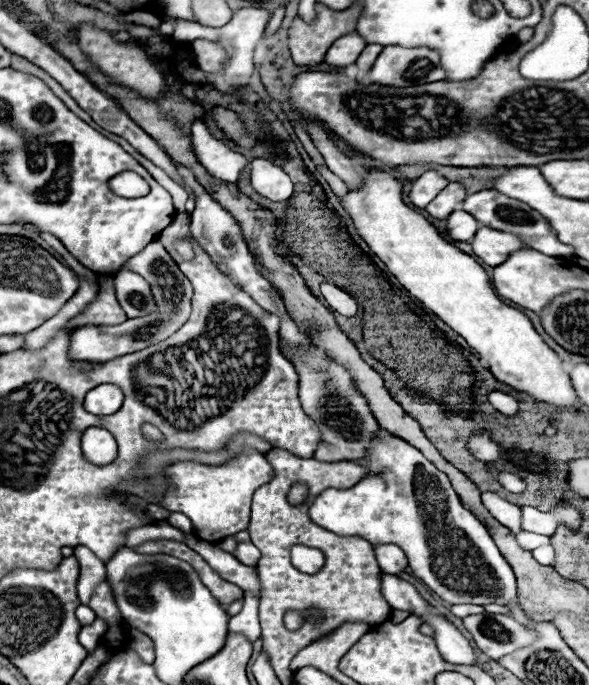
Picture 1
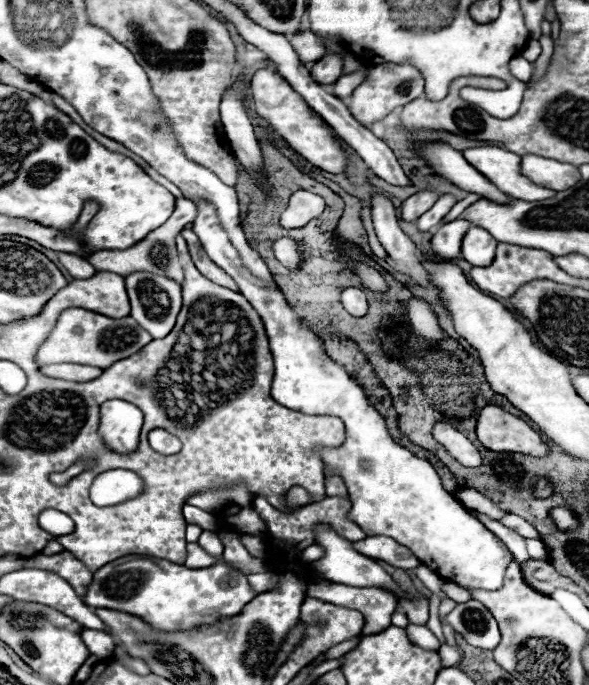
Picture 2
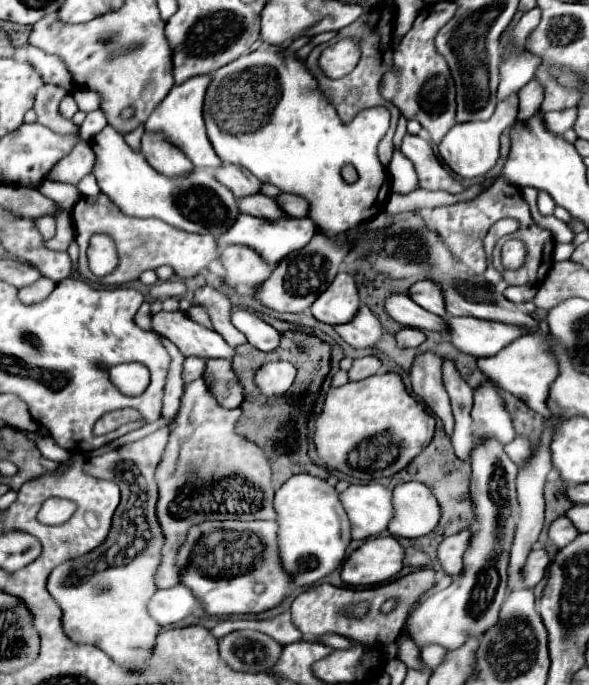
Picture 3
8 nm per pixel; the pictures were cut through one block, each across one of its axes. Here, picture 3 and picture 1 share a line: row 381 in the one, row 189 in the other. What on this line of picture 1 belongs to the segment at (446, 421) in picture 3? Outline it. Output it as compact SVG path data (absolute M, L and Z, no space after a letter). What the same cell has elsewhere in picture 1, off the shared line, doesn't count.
M428 170L424 172L414 184L412 184L412 190L410 190L410 200L416 208L426 208L426 204L442 190L446 188L448 180L444 176L440 176L438 172L434 170Z

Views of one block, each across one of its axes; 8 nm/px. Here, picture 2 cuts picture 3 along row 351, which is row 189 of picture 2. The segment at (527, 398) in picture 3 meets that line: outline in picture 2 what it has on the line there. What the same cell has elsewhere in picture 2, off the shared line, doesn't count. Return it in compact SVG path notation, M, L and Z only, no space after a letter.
M498 146L466 148L464 158L512 198L528 202L550 198L554 190L532 184L520 174L520 156Z

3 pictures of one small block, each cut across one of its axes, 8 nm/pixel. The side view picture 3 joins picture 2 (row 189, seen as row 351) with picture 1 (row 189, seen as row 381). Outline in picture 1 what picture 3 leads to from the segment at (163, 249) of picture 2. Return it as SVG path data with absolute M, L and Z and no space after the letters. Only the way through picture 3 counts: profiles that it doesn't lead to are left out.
M134 150L134 158L158 180L158 184L162 184L170 194L172 194L172 200L174 200L174 208L178 210L178 212L186 212L186 200L188 200L188 194L186 194L186 190L184 188L180 188L178 184L174 184L158 166L154 166L150 160L146 160L140 152L136 152Z

